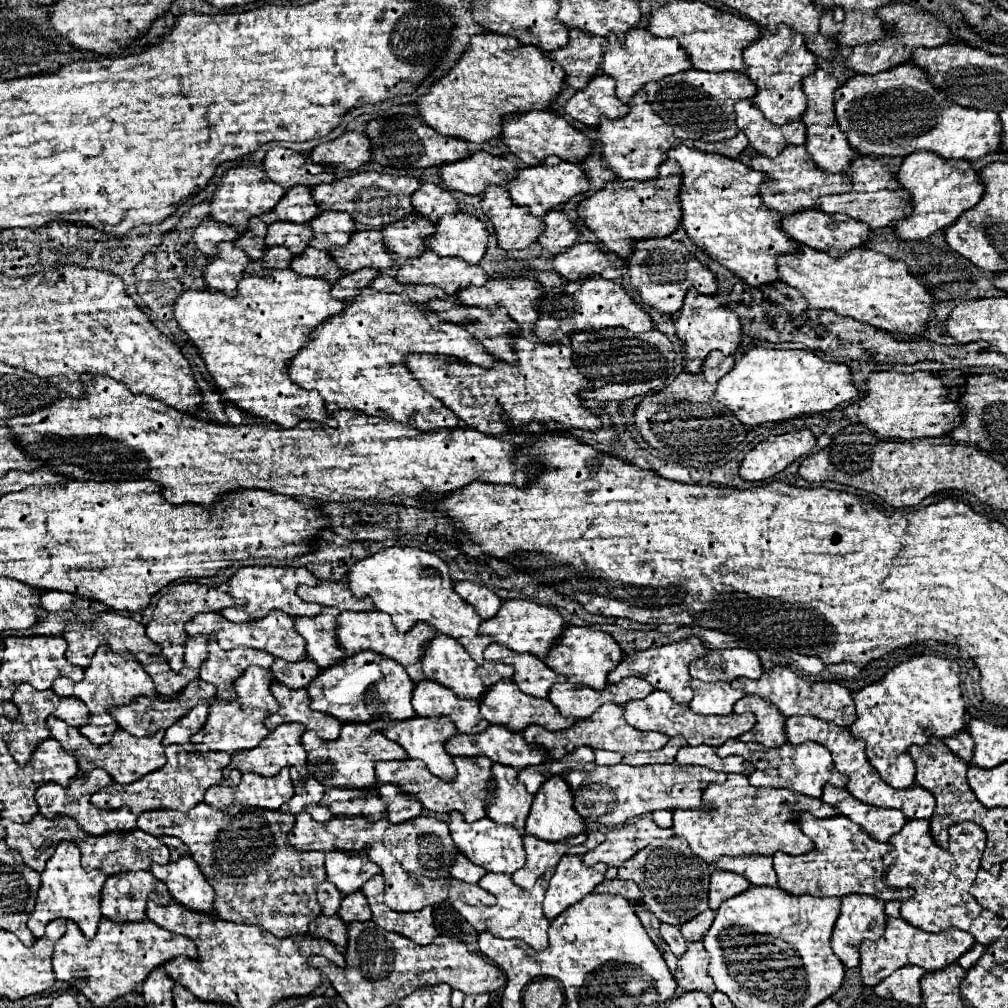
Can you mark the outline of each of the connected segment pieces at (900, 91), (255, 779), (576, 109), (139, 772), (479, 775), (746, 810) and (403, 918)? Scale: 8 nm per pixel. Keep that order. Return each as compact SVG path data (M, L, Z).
M904 62L890 70L878 74L856 74L848 78L834 92L834 110L838 118L838 126L848 134L850 146L864 156L908 156L918 150L934 152L942 158L952 160L976 160L984 154L996 152L1000 148L1000 118L996 112L978 112L972 108L962 108L944 98L940 90L936 90L926 72L918 66Z
M282 768L276 776L260 776L256 772L242 774L238 786L210 786L204 802L214 808L226 808L232 804L278 810L294 794L288 768Z
M596 74L596 78L592 76L586 86L566 102L566 114L570 114L578 122L584 122L586 126L596 126L600 116L624 116L628 112L628 106L620 104L614 94L614 86L616 82L612 82L612 78L608 78L606 74Z
M50 716L46 720L46 726L50 730L50 736L56 738L62 748L72 754L74 758L78 758L78 766L82 772L88 772L92 768L104 768L118 784L130 784L138 778L142 778L144 774L152 772L152 770L158 770L160 766L164 766L164 748L162 748L162 732L156 732L156 734L150 734L150 736L142 736L142 738L136 738L132 734L128 734L126 730L116 730L112 734L112 740L108 744L102 744L102 746L92 746L92 742L88 742L88 738L84 738L82 734L78 734L76 728L64 724L60 718L56 716Z
M454 756L454 766L456 766L456 778L444 780L434 776L424 762L420 760L382 760L376 762L376 778L380 784L398 784L402 786L404 792L416 796L424 808L432 812L462 812L466 820L474 822L484 818L484 794L486 794L486 784L488 784L488 770L492 766L490 758L464 758L464 756Z
M728 774L728 780L724 784L708 784L702 792L702 806L710 806L712 810L674 808L672 830L674 836L684 838L690 844L692 852L708 864L718 862L722 856L772 856L778 850L786 854L806 854L812 850L812 842L796 826L798 814L810 812L816 818L836 814L826 802L808 798L798 792L784 788L750 786L748 778L742 774Z
M382 874L372 876L364 886L362 886L364 896L368 898L370 910L372 910L372 920L390 932L398 932L416 944L430 944L439 932L434 928L432 922L432 908L426 906L418 912L396 912L390 910L384 900L382 900Z

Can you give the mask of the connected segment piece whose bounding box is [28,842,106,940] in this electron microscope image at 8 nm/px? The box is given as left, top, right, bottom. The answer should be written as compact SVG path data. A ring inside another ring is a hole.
M60 842L54 856L46 862L46 868L40 872L40 890L36 898L36 908L28 918L28 928L36 938L44 934L44 928L50 920L64 918L74 920L84 936L90 940L96 934L96 926L102 918L100 914L100 886L104 886L106 874L102 870L86 872L80 864L80 850L74 842Z

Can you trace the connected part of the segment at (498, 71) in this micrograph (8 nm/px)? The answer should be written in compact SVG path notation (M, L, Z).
M482 32L470 38L466 52L460 60L440 76L424 96L416 102L418 116L434 130L444 136L456 136L470 142L496 142L500 138L500 124L504 114L518 114L528 110L548 110L550 102L564 88L564 72L562 68L544 56L544 52L536 46L524 46L514 36L504 36L496 32Z

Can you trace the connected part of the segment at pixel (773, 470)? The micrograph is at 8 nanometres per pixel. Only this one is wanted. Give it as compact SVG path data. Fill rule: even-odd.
M810 430L786 432L782 436L770 436L758 442L742 460L740 476L746 482L762 482L788 468L794 460L804 458L816 444L816 436Z

